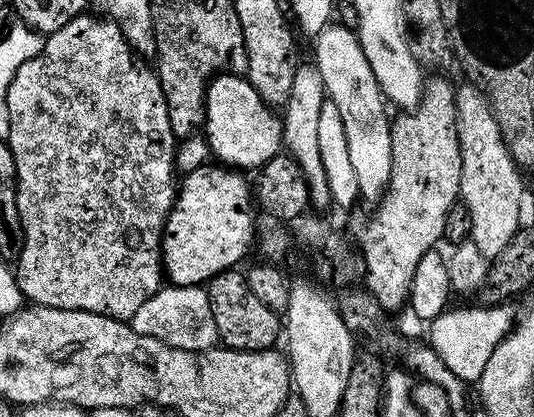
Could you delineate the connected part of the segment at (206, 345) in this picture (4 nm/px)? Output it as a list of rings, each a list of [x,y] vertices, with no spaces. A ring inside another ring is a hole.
[[[165,285],[130,320],[132,331],[162,340],[182,350],[211,350],[217,345],[218,335],[212,309],[208,303],[208,292],[203,285]]]

